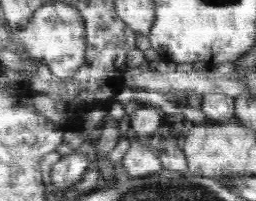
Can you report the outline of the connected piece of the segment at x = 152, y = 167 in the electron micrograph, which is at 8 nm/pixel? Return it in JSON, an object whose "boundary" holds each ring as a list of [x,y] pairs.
{"boundary":[[[135,136],[131,138],[130,146],[122,159],[125,164],[125,170],[129,174],[129,178],[133,176],[146,177],[155,173],[161,173],[164,168],[160,158],[153,152],[151,147],[140,145]]]}

